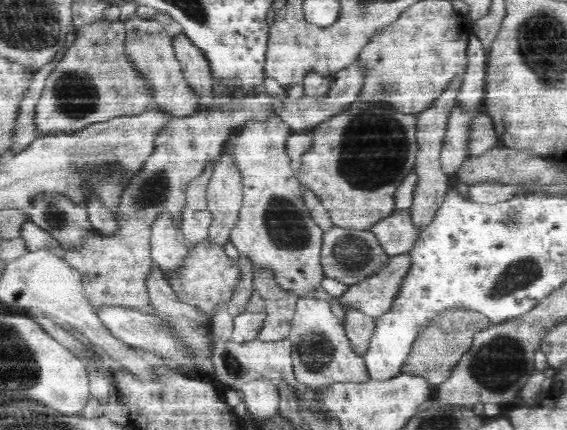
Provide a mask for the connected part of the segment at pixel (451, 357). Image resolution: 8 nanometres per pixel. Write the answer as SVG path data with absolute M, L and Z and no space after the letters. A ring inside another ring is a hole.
M454 305L432 313L427 321L419 326L416 336L409 348L409 355L402 366L402 373L428 377L435 385L442 384L451 374L461 358L472 348L474 336L493 322L488 316L466 305Z

